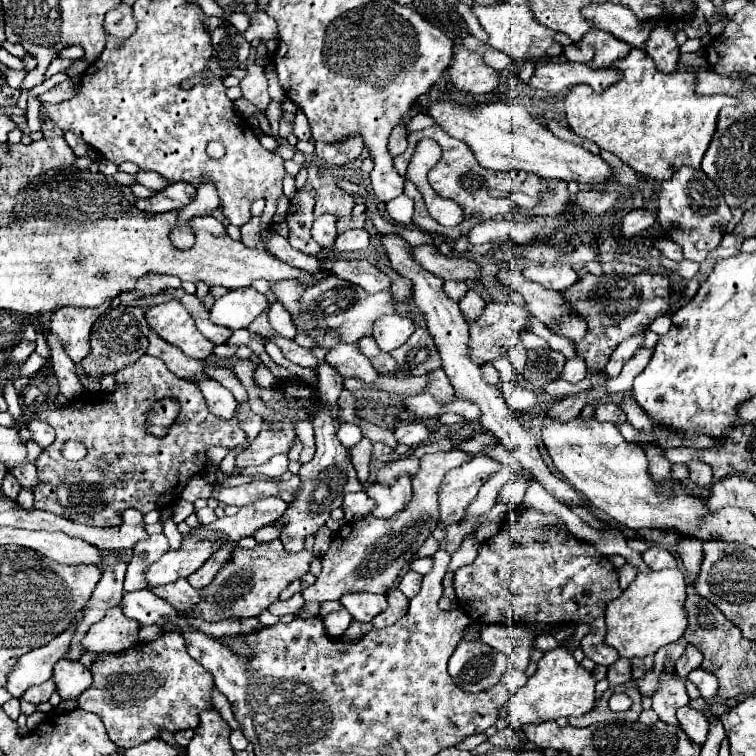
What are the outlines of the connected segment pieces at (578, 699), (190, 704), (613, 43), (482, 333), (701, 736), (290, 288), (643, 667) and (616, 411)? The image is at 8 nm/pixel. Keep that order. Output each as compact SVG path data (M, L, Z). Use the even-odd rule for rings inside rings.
M556 647L538 661L536 673L516 695L510 697L506 707L506 725L518 733L530 723L554 721L558 717L580 717L594 707L594 687L596 679L592 671L586 671L582 665L578 665L566 647Z
M174 631L164 633L152 643L138 643L124 653L98 653L90 671L94 677L92 685L78 697L78 705L102 719L108 737L120 749L154 739L158 737L160 729L168 729L170 733L176 733L180 729L196 729L198 713L204 709L212 709L212 675L208 675L208 671L186 653L184 639L180 637L180 633Z
M590 29L582 37L582 41L572 43L564 49L564 57L572 63L586 63L590 67L604 69L604 67L610 67L620 57L626 57L630 49L632 45L616 39L612 33Z
M488 303L480 321L470 325L470 353L476 365L492 363L520 343L520 333L528 331L530 313L514 303Z
M688 705L680 707L680 711L676 713L678 717L678 725L686 731L686 735L698 743L698 745L704 745L706 743L706 735L708 735L708 719L696 711L696 709L690 709Z
M280 281L272 285L272 291L276 295L276 299L280 299L280 303L288 309L288 313L292 317L298 317L300 307L298 307L298 299L300 293L304 291L304 285L296 285L296 281Z
M644 657L644 659L636 659L632 661L632 677L644 677L644 673L648 673L648 669L652 669L652 657Z
M606 403L606 405L598 405L594 411L594 417L598 421L612 421L612 423L622 423L626 421L626 413L616 405L616 403Z

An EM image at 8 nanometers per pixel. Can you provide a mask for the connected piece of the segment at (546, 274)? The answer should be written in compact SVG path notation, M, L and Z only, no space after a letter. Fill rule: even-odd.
M530 267L524 271L524 275L556 291L566 291L580 279L572 267Z

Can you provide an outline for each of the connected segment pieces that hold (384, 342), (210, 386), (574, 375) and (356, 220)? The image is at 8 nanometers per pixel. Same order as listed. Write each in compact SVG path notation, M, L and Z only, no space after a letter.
M398 313L394 315L384 315L384 317L378 317L374 321L374 331L372 331L372 337L376 339L376 345L390 353L392 349L404 345L404 341L414 333L416 325L408 319L408 317L402 317Z
M204 379L198 383L198 387L200 387L212 415L216 415L222 421L230 421L234 417L238 403L224 385L220 385L214 379Z
M572 357L566 361L564 365L564 373L562 373L562 379L574 379L574 383L582 381L586 377L586 361L582 357Z
M366 215L340 217L338 219L338 233L344 233L346 229L360 229L360 227L364 227L364 221L366 221Z

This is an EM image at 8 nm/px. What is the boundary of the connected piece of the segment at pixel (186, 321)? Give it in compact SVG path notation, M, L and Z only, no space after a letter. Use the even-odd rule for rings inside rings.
M168 301L146 311L150 329L170 345L176 345L184 355L192 359L208 359L214 343L208 341L194 325L192 315L180 301Z

